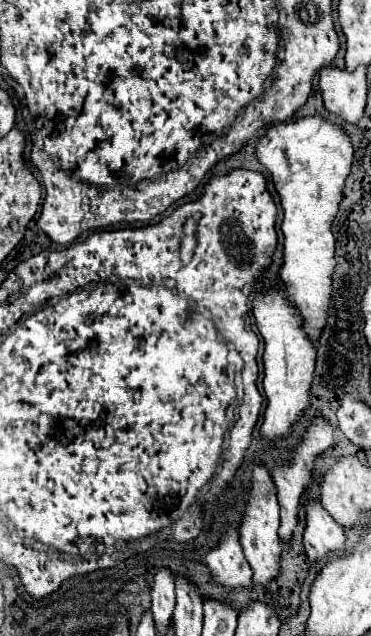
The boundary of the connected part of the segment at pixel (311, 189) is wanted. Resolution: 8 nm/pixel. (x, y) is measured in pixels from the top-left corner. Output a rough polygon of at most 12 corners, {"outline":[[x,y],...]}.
{"outline":[[322,116],[256,140],[284,210],[282,282],[318,342],[354,160]]}

